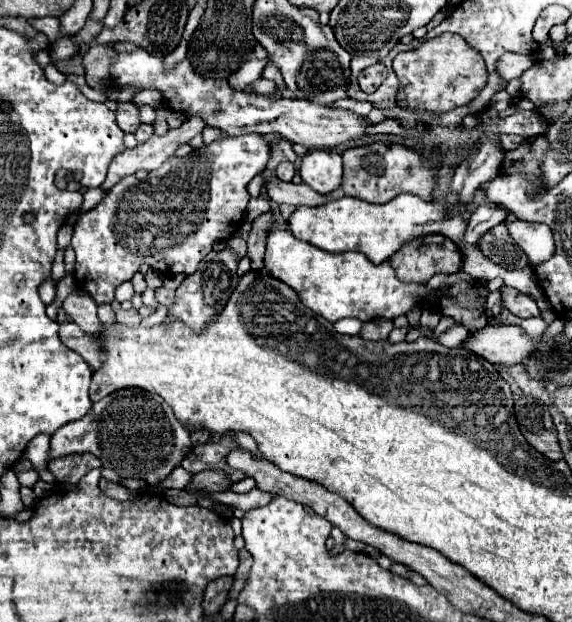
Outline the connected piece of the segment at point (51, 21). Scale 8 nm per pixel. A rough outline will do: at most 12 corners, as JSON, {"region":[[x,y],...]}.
{"region":[[55,16],[29,18],[51,42],[59,40],[59,20]]}

